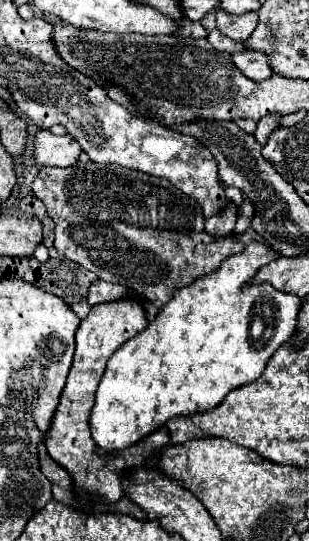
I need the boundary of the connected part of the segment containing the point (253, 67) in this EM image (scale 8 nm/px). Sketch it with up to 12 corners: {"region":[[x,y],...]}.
{"region":[[244,50],[232,56],[236,68],[250,80],[272,76],[264,52]]}

